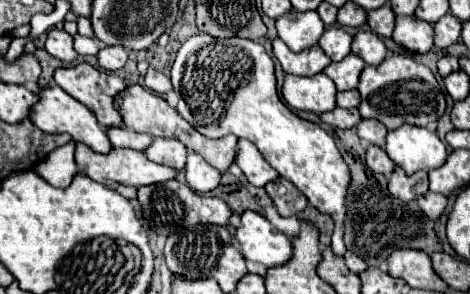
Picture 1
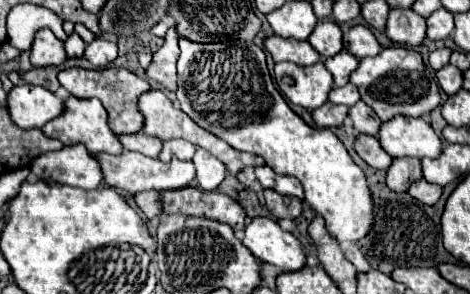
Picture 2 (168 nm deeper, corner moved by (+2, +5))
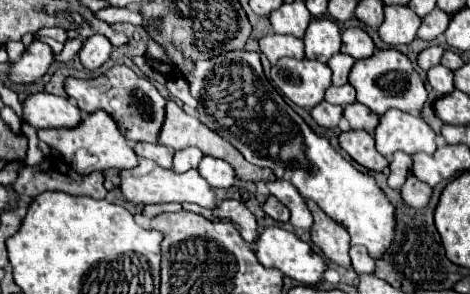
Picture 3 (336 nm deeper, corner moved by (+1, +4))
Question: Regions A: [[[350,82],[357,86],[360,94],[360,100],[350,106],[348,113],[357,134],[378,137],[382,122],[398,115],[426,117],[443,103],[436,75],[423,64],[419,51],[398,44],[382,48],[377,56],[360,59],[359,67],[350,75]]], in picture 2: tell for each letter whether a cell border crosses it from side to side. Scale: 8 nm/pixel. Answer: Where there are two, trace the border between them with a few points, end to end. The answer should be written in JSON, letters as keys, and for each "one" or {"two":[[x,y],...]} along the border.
{"A":{"two":[[360,100],[364,101],[373,110],[381,122]]}}

